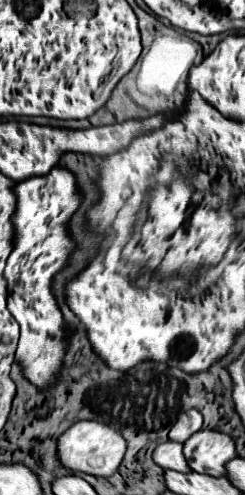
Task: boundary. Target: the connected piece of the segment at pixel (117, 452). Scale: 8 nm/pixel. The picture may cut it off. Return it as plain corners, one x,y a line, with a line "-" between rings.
80,420
72,428
68,428
58,440
58,456
62,458
62,464
66,468
94,476
112,476
122,462
126,448
128,442
122,438
122,434
98,420

